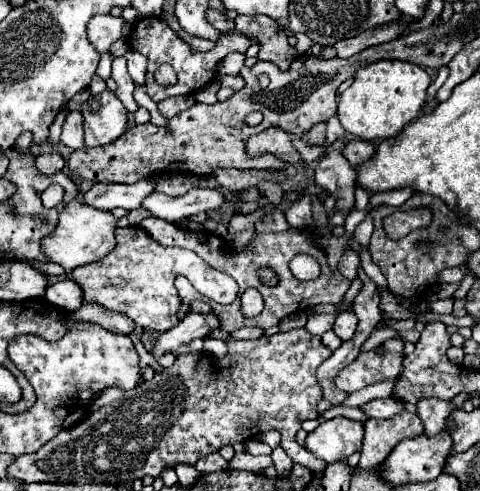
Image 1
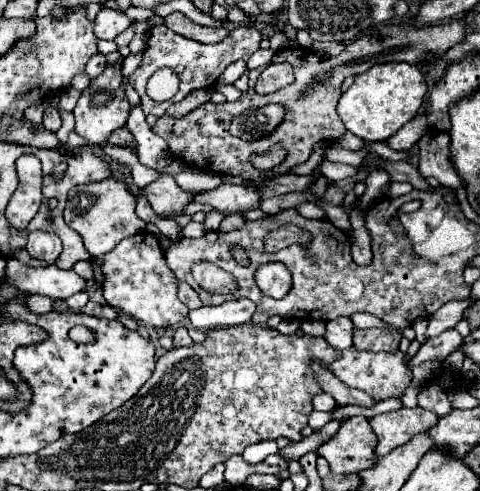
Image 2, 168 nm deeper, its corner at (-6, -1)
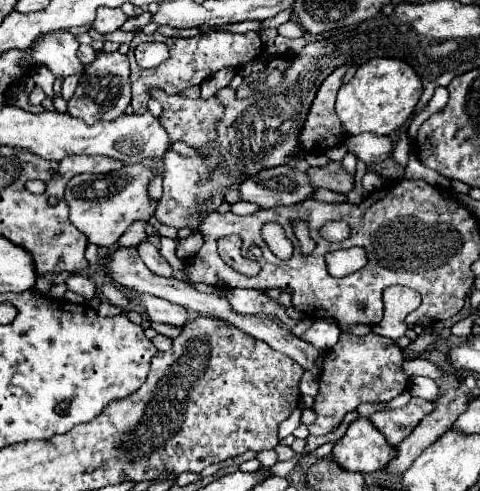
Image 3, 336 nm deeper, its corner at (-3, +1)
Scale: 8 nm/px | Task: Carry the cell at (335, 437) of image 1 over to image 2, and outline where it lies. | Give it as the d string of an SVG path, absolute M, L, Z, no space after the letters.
M352 416L344 420L336 436L324 442L316 452L328 460L334 474L358 474L378 462L374 448L376 434L372 432L368 418Z

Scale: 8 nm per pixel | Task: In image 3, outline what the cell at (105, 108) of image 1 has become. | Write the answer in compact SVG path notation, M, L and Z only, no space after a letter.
M101 52L97 60L87 66L79 78L79 86L75 96L69 100L67 112L73 118L81 118L89 126L95 122L113 122L125 114L125 108L131 102L131 88L129 88L129 60L121 52Z

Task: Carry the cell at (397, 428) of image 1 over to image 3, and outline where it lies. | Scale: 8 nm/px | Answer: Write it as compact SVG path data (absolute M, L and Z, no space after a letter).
M411 398L411 402L405 404L403 408L375 412L375 414L371 414L369 420L385 436L389 446L397 446L403 438L407 438L413 432L413 428L427 414L431 414L431 410L433 410L431 402L423 402L423 400L413 400Z

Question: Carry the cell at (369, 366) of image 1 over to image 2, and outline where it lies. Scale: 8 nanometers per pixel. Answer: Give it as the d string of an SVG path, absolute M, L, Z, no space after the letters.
M352 346L352 348L342 350L342 356L338 356L338 360L334 360L328 368L346 386L366 392L368 396L372 396L374 402L382 402L386 398L400 398L404 390L408 388L408 384L412 382L412 372L404 364L404 352L400 350L398 352L364 352Z

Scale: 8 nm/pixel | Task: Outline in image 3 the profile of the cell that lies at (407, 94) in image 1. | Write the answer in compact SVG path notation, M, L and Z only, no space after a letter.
M371 58L361 64L355 76L339 88L335 110L347 130L365 130L377 136L397 132L411 116L421 98L423 86L415 70L397 58Z

